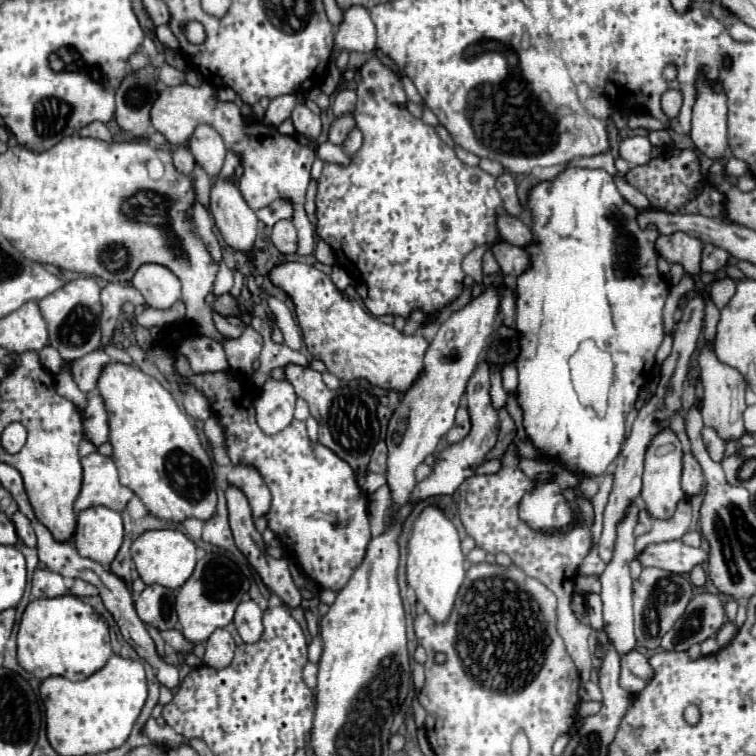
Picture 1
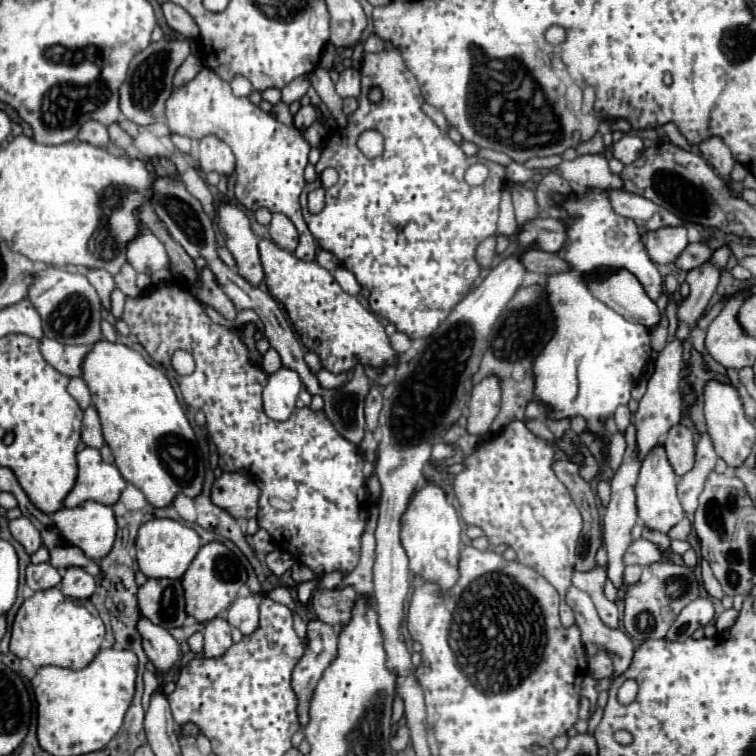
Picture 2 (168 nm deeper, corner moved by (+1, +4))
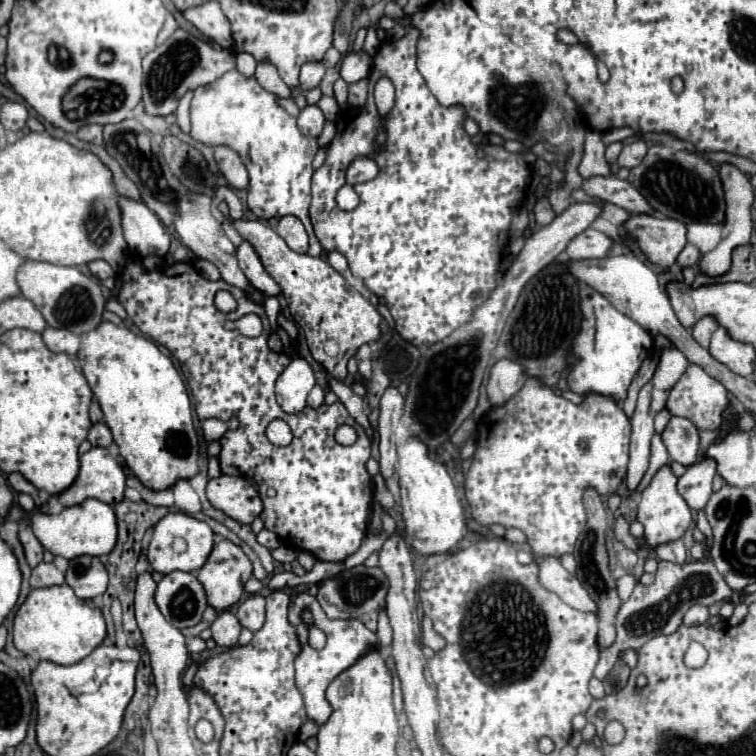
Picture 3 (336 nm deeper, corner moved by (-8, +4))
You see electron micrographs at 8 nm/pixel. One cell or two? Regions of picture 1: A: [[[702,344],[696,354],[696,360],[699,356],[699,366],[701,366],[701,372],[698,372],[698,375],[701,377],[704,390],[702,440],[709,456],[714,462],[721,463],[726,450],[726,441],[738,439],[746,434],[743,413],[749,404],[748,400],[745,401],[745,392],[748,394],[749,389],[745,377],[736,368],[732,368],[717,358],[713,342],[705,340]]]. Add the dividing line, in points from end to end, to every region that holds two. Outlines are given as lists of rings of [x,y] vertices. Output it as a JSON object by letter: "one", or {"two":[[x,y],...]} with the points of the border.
{"A":{"two":[[704,425],[711,426],[726,440]]}}

